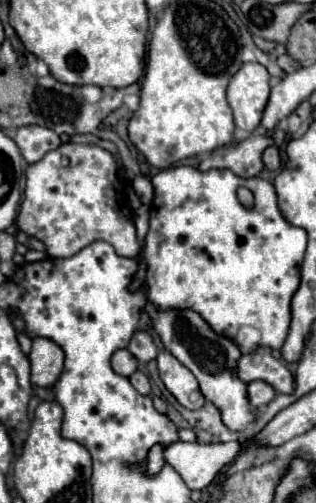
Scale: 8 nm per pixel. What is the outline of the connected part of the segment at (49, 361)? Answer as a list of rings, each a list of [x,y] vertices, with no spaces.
[[[36,337],[30,351],[32,375],[30,381],[38,387],[52,387],[64,367],[64,351],[52,339]]]

